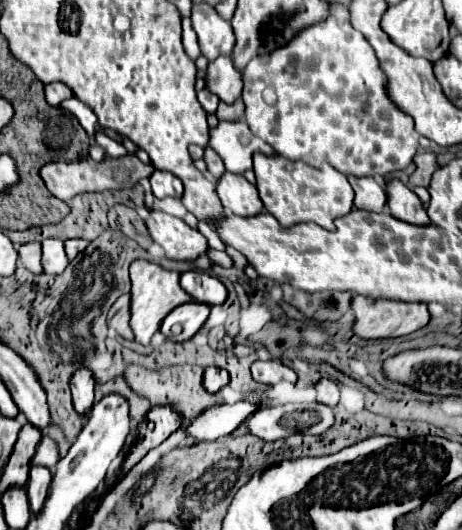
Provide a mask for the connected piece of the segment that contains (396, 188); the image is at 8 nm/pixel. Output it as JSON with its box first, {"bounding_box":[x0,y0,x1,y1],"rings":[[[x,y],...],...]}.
{"bounding_box":[385,179,429,225],"rings":[[[391,179],[385,185],[385,191],[387,191],[387,209],[393,217],[405,219],[407,223],[415,223],[415,225],[429,223],[421,199],[403,181]]]}

